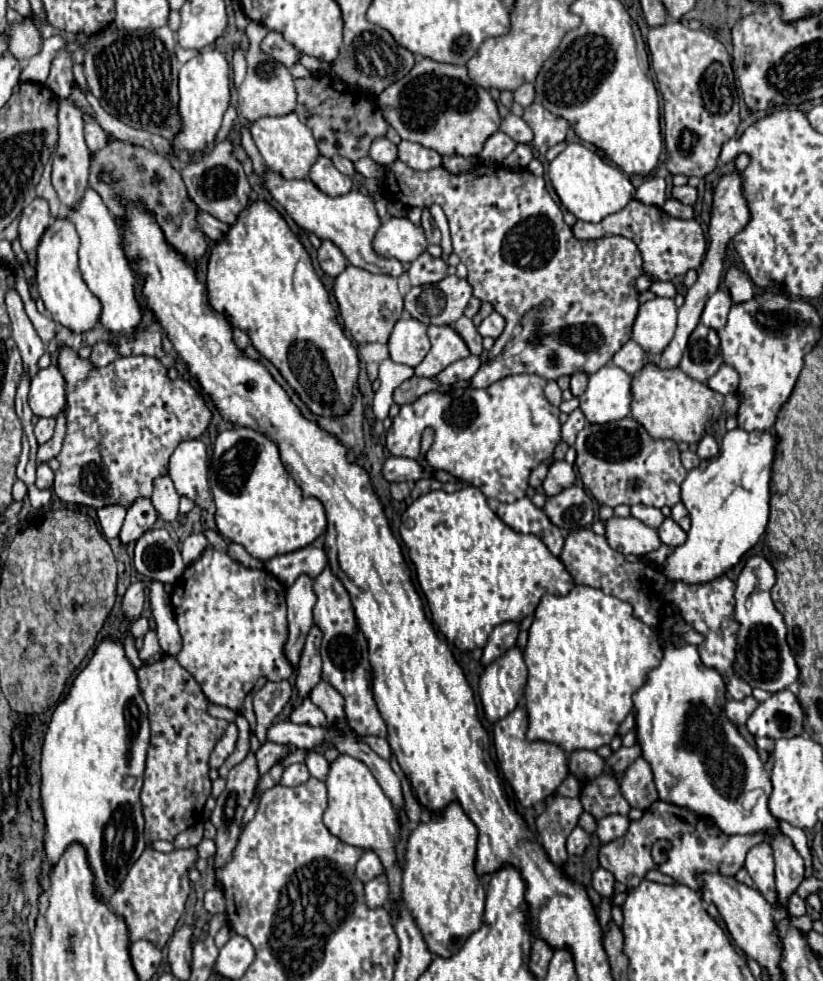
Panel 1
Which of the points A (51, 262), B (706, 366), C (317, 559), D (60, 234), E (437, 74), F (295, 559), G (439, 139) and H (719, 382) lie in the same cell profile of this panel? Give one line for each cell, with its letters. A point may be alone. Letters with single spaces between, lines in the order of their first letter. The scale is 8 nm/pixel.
A D
B
C F
E G
H

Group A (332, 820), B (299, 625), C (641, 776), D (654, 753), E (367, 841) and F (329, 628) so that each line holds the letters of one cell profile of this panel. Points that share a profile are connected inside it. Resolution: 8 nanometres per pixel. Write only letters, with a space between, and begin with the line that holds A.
A E
B
C
D
F

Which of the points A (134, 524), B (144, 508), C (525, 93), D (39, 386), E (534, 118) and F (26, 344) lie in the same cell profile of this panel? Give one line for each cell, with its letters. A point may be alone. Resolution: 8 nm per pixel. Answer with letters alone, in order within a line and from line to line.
A B
C
D
E
F

